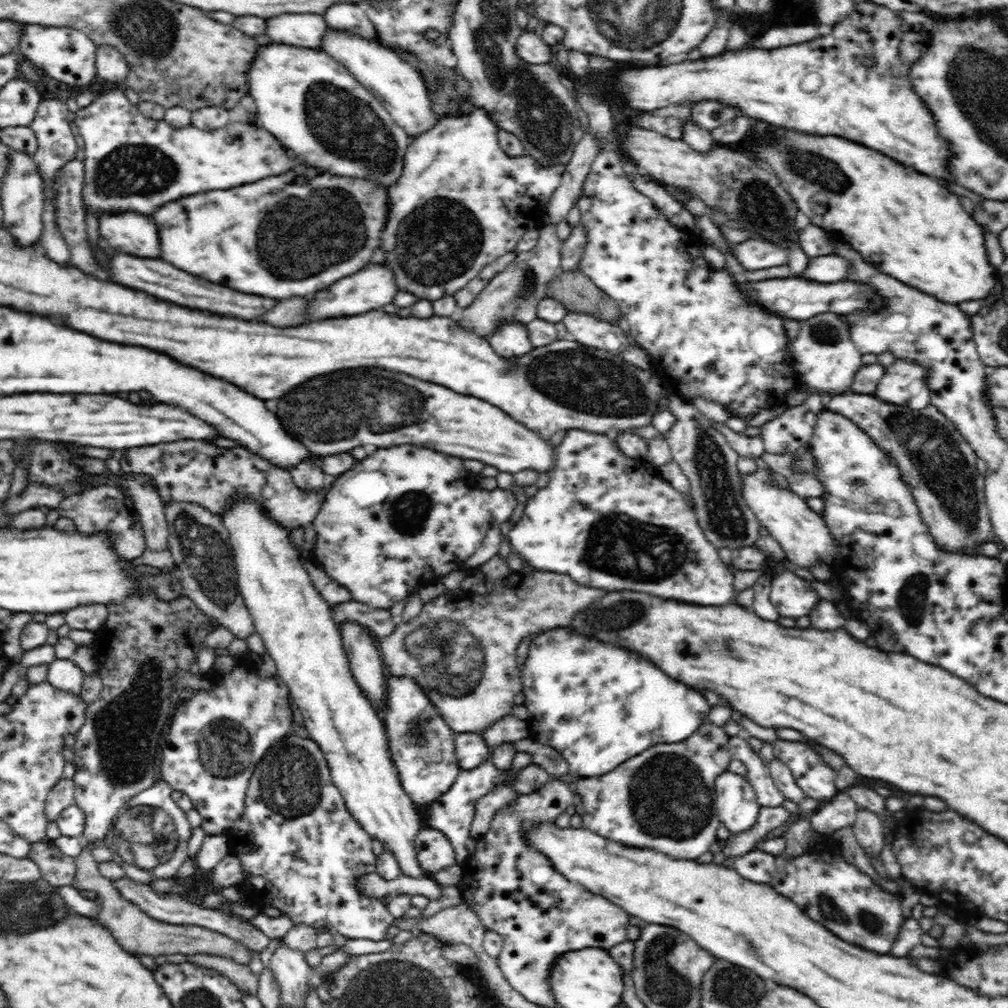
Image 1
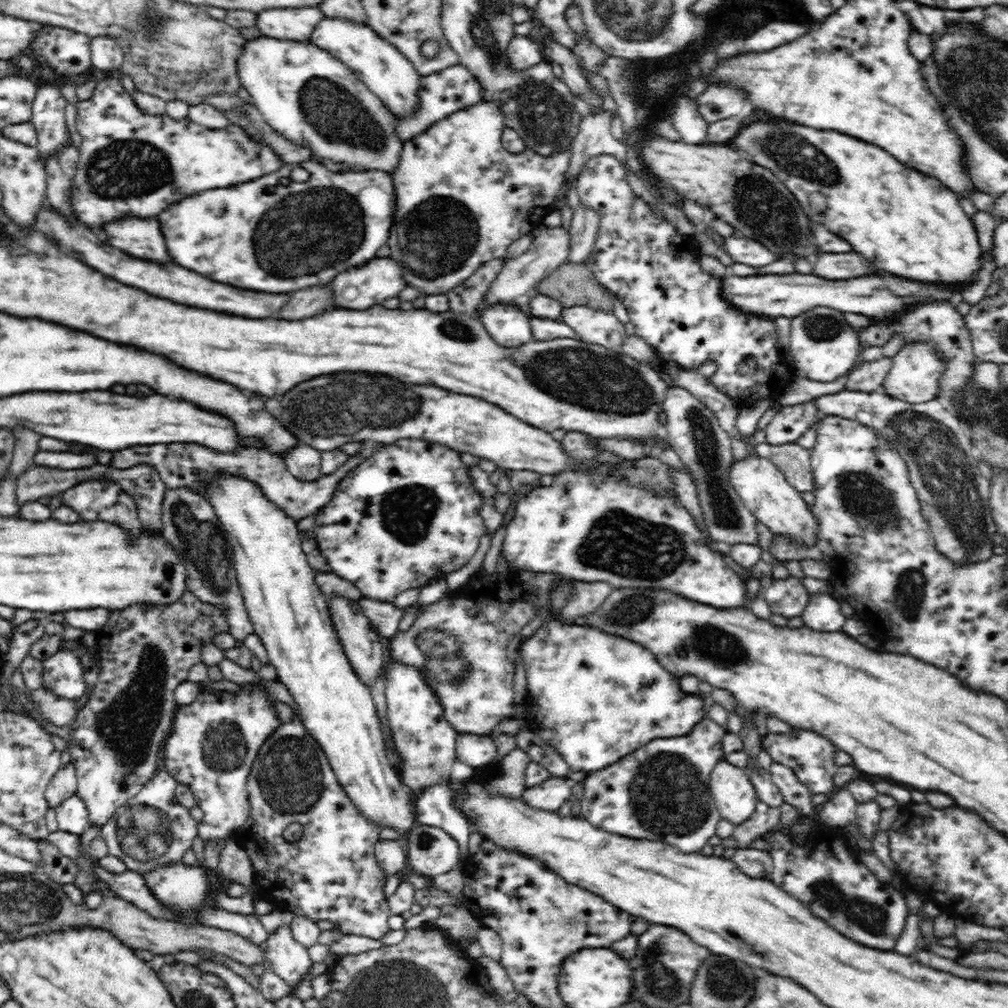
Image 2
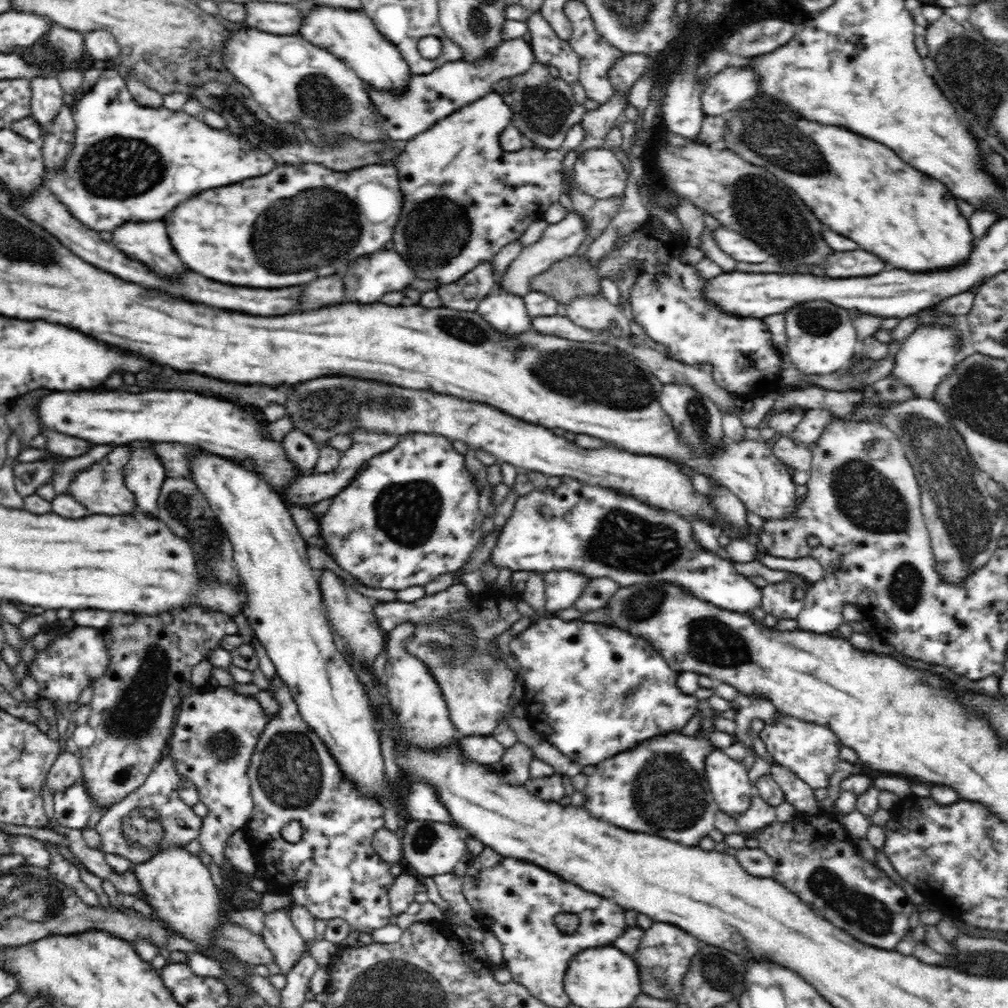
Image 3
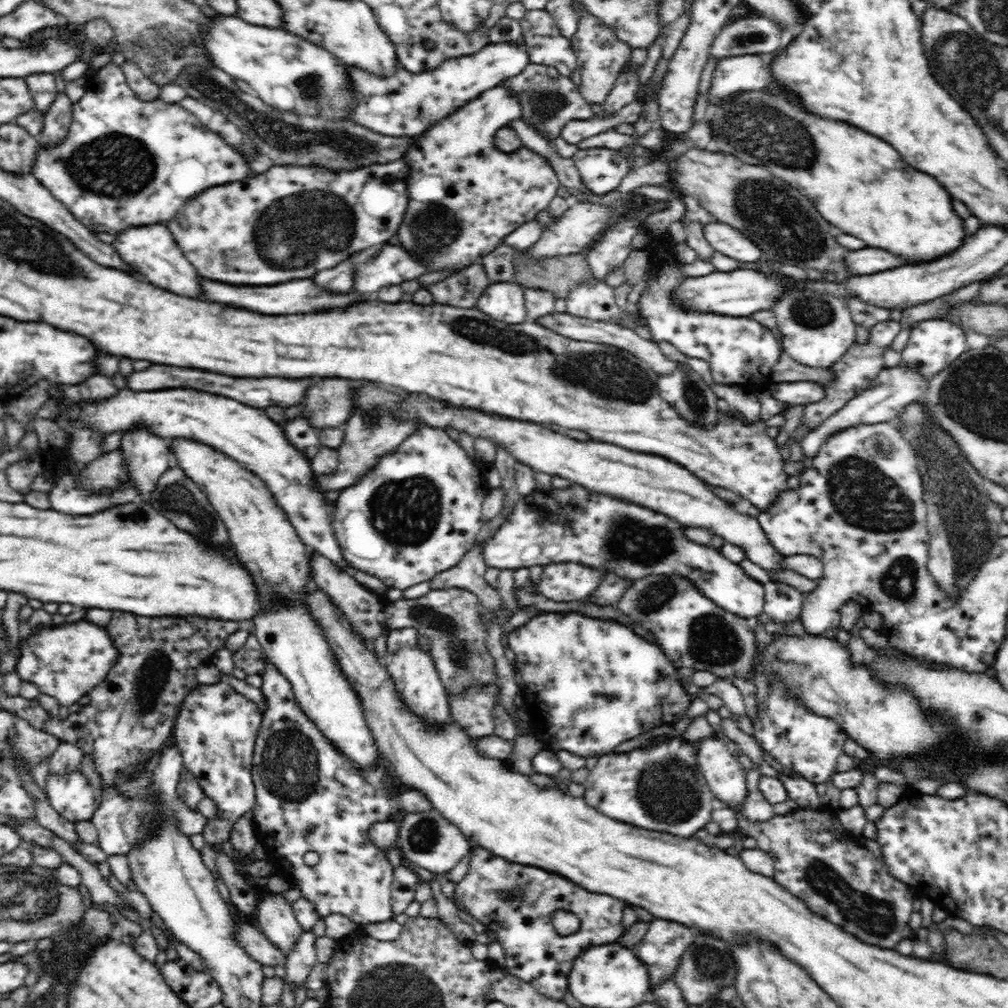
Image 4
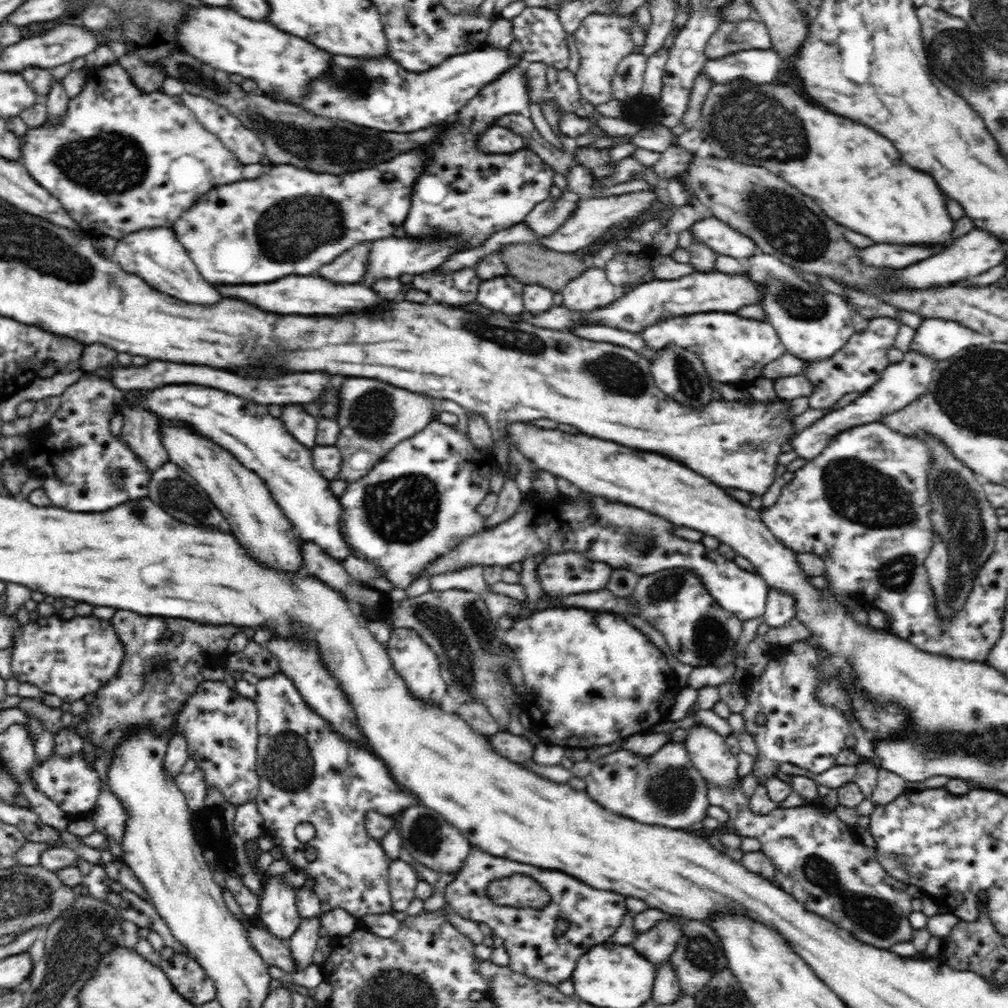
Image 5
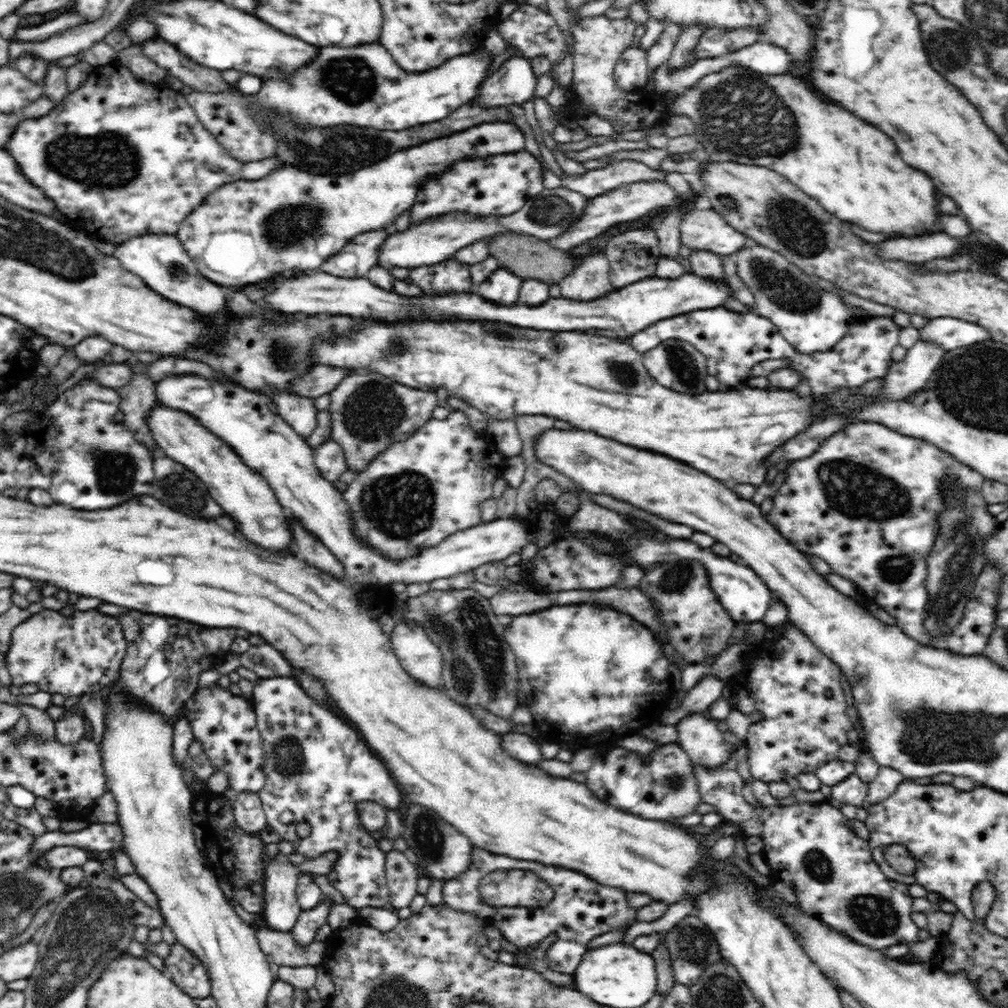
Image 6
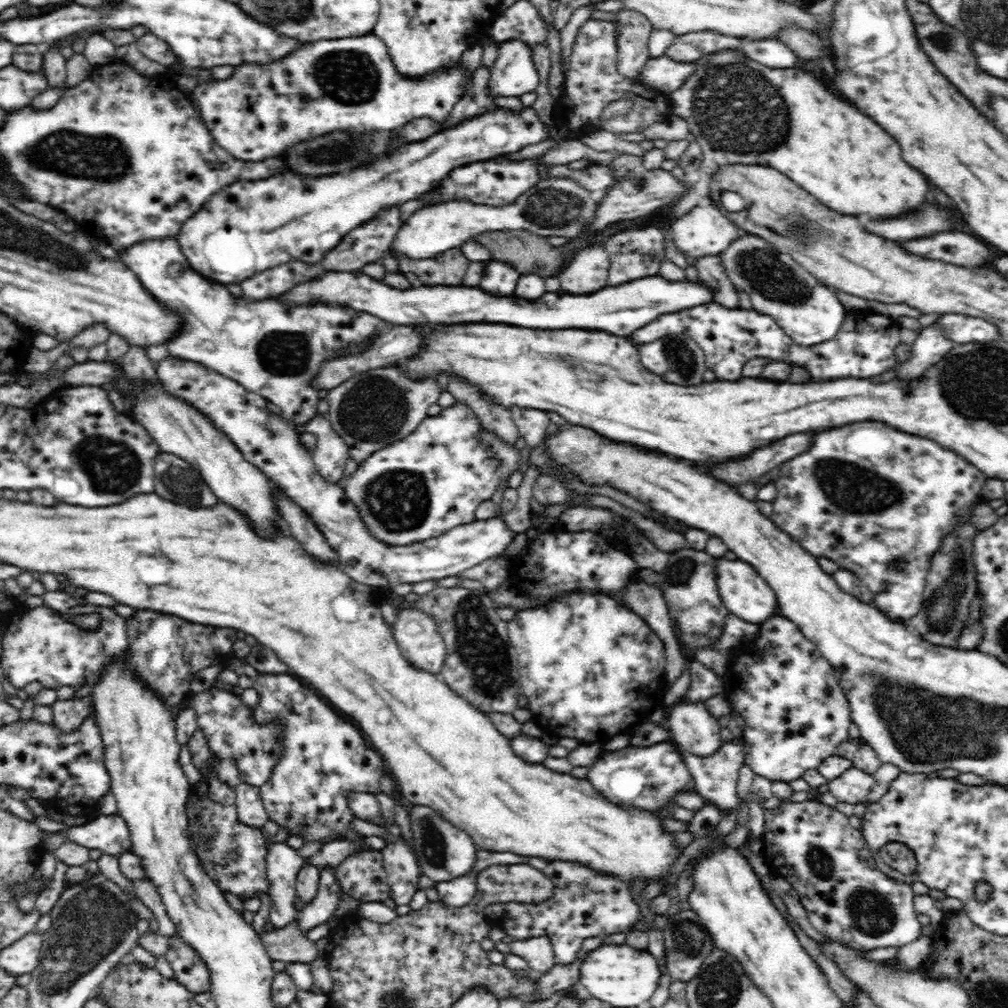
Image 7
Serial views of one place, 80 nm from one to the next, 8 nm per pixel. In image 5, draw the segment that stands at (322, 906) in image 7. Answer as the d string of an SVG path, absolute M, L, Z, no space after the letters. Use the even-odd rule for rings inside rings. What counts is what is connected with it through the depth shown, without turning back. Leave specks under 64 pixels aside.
M321 917L318 919L302 919L300 926L290 936L287 946L289 946L293 959L297 964L297 970L304 970L304 968L314 964L312 956L314 956L314 950L317 948L316 942L320 938L318 935L320 927Z

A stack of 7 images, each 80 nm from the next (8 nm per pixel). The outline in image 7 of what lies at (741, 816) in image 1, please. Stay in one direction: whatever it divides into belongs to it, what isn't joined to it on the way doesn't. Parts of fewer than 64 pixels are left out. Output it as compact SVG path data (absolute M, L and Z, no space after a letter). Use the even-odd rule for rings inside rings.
M701 701L678 702L664 722L672 730L672 739L698 756L710 756L724 742L717 718L712 718Z

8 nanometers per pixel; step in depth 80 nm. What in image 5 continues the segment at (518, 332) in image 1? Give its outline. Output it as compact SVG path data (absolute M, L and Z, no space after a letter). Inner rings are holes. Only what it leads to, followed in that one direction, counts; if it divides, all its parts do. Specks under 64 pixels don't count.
M508 275L482 281L478 288L478 304L494 312L518 313L524 308L522 300L524 284Z

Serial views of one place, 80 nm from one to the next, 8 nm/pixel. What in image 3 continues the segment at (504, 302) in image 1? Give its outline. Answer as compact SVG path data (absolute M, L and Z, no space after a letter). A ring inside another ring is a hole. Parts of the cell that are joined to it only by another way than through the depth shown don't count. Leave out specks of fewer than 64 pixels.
M574 211L568 212L564 219L555 224L549 224L538 242L528 245L521 250L521 253L508 266L502 276L500 284L496 288L501 288L504 292L511 292L518 296L526 296L530 292L530 280L532 277L546 271L555 262L564 260L578 250L578 247L585 239L585 222L583 218Z

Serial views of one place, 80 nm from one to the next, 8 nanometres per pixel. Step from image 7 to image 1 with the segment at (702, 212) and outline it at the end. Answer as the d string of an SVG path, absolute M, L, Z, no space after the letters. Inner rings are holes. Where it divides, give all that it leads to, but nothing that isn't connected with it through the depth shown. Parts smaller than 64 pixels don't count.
M748 239L732 246L732 254L747 270L762 270L788 264L788 251L764 239Z

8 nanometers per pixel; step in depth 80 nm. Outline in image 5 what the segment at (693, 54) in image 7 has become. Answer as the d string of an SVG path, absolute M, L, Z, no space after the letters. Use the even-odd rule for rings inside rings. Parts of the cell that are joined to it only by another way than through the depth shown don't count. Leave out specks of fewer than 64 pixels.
M742 20L742 22L725 22L708 38L704 53L709 59L720 58L738 52L738 50L768 50L772 48L768 28L762 22Z

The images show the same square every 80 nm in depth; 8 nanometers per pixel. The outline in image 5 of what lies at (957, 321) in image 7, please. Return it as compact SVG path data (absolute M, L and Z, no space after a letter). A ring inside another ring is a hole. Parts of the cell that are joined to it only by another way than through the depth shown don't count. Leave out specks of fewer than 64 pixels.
M926 319L915 329L910 352L919 352L941 365L956 353L972 344L977 333L958 322L944 319Z

